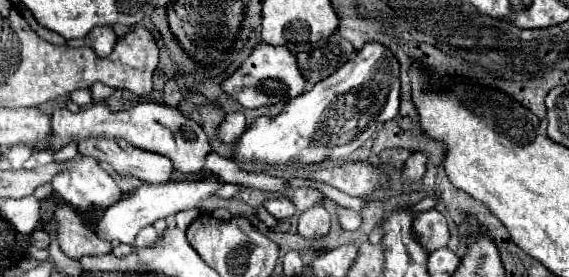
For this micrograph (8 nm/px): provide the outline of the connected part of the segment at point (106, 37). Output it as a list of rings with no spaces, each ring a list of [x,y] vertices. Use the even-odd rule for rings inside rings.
[[[98,26],[82,40],[68,40],[68,46],[88,46],[96,52],[98,58],[106,58],[116,46],[116,34],[110,26]]]

